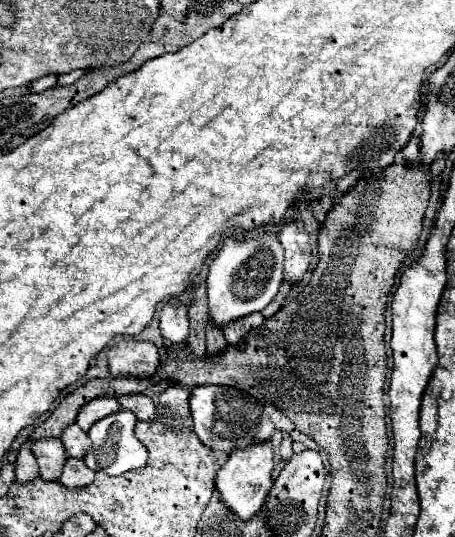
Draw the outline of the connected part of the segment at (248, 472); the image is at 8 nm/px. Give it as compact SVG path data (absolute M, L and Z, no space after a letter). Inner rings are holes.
M260 443L260 445L250 445L248 449L234 449L230 453L230 459L220 467L220 473L216 475L216 489L220 491L220 499L240 517L240 519L250 519L254 517L274 481L272 481L272 469L274 469L274 449L272 449L272 443Z

